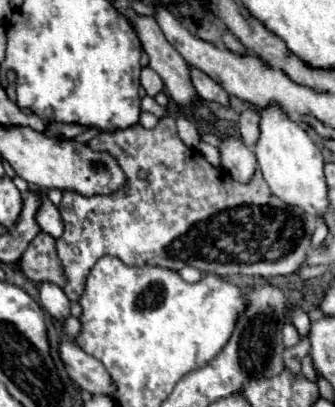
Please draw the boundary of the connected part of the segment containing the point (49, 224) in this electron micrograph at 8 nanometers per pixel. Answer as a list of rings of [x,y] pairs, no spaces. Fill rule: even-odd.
[[[44,192],[40,196],[42,196],[42,204],[40,204],[40,208],[38,208],[36,216],[34,216],[36,224],[40,226],[40,232],[44,232],[44,234],[52,236],[54,240],[58,240],[62,236],[62,232],[64,232],[64,224],[62,224],[62,218],[60,218],[60,212],[58,212],[58,208],[50,202],[50,198]]]

